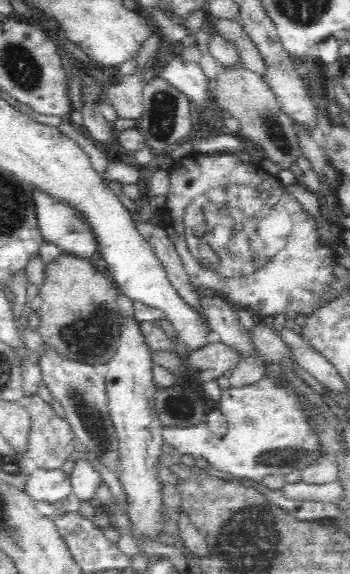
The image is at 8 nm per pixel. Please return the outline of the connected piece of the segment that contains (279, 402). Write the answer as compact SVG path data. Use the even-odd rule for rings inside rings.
M265 375L253 384L239 388L229 387L222 390L218 401L218 409L228 424L227 434L223 438L213 433L205 421L201 421L201 424L193 427L164 427L162 442L171 445L179 455L190 455L195 460L203 458L217 471L230 473L235 478L245 478L258 484L268 475L286 476L296 470L301 471L313 465L319 457L325 456L325 452L317 440L313 422L297 400L298 395L287 389L288 387L284 387L278 379L274 381L273 377Z

